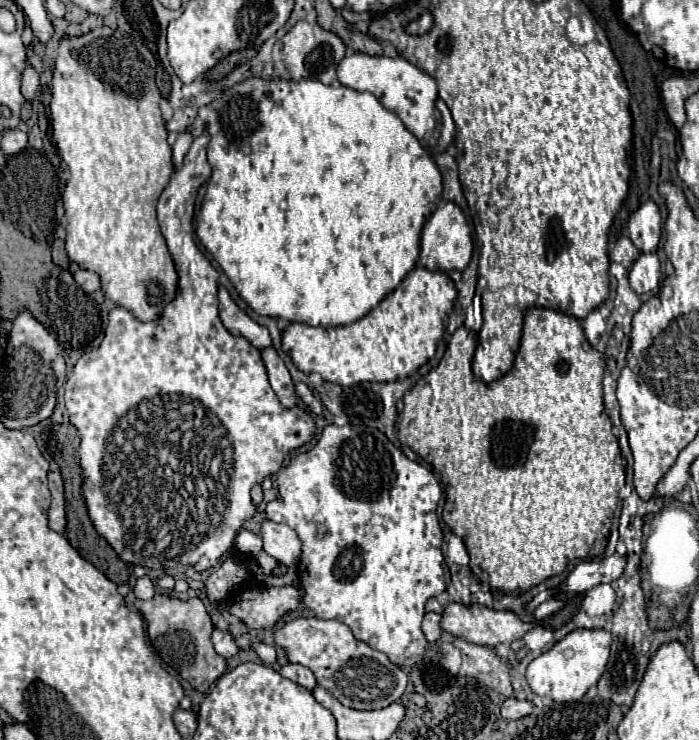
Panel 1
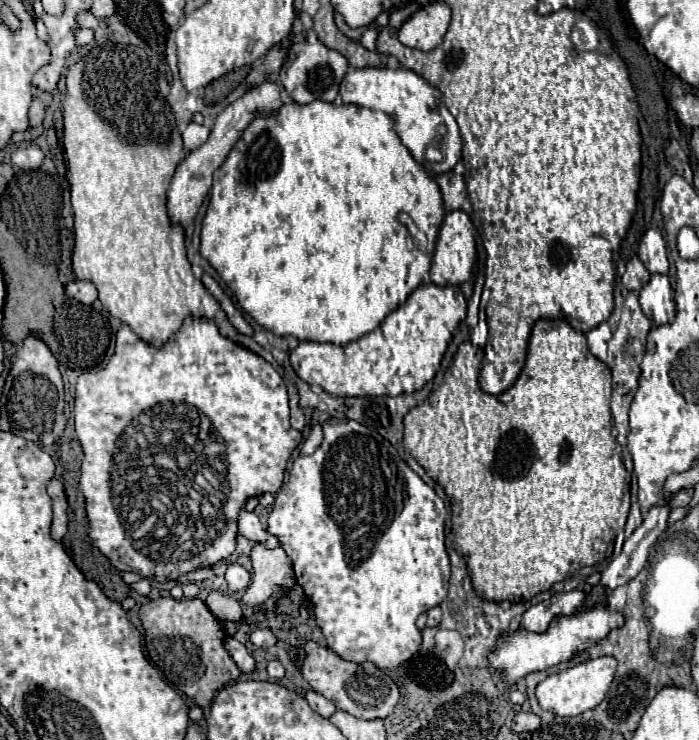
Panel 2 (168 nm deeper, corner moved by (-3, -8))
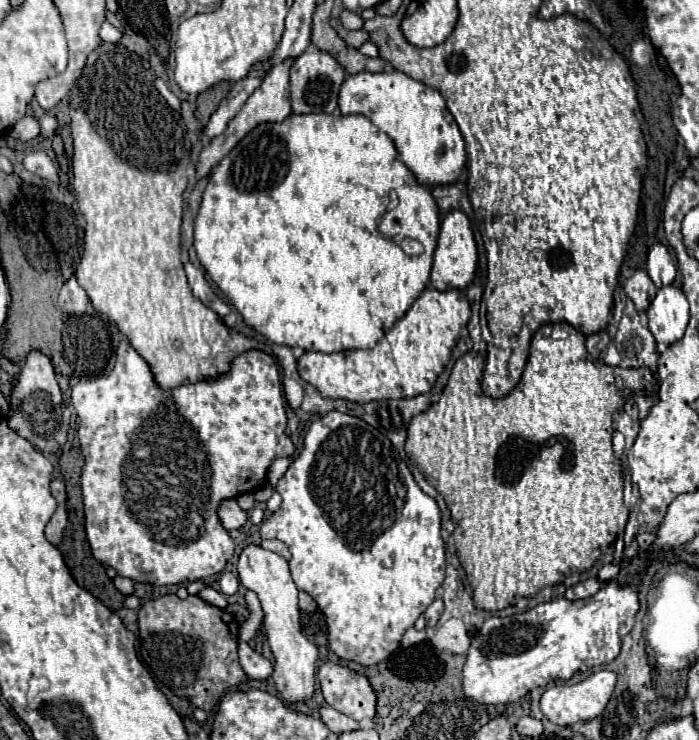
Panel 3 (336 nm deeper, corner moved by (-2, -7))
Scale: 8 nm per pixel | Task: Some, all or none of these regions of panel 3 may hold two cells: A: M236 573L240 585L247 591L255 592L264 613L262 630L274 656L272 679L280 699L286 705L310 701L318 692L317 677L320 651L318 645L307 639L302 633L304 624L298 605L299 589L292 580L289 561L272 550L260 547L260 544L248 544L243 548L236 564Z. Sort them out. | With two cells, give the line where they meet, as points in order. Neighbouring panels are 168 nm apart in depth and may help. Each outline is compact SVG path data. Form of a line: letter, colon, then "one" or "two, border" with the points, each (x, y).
A: one

